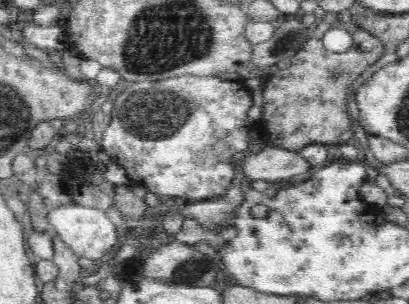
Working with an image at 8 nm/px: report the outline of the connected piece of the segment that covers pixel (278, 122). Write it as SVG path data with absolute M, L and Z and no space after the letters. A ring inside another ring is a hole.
M317 21L313 33L308 35L303 45L289 60L291 65L271 75L262 90L262 118L259 121L262 147L277 147L299 154L303 149L306 149L306 146L312 144L326 146L336 144L339 137L351 128L352 120L346 112L346 104L348 104L348 93L352 82L358 76L362 76L362 72L366 72L370 66L374 66L384 54L384 43L381 40L351 22L332 24ZM336 25L344 28L353 39L352 46L343 53L331 53L322 43L324 33Z

